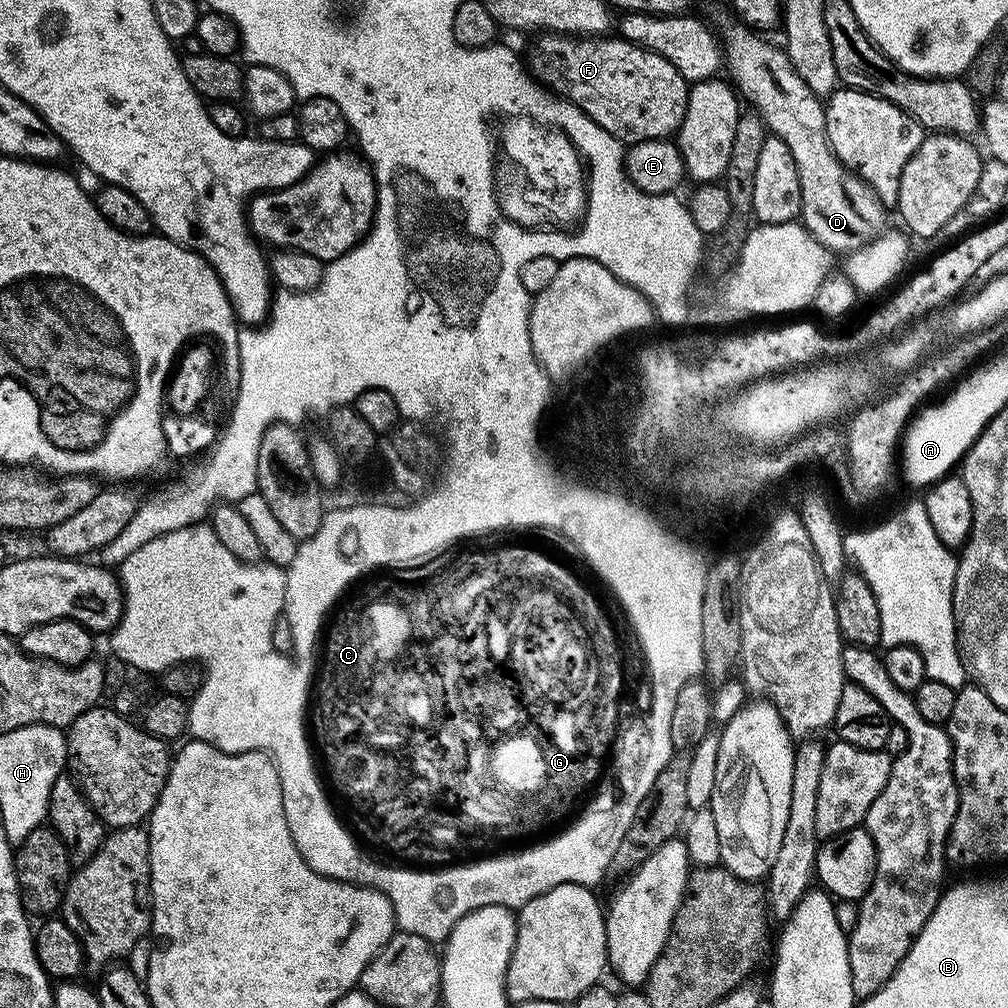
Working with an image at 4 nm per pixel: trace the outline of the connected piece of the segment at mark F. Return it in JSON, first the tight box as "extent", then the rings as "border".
{"extent":[532,34,689,146],"border":[[[559,34],[541,35],[541,40],[532,48],[532,64],[536,67],[535,79],[557,97],[576,105],[602,130],[614,134],[625,145],[631,146],[643,140],[662,140],[671,137],[679,129],[686,114],[689,81],[682,78],[666,58],[657,52],[646,52],[626,39],[576,38]]]}

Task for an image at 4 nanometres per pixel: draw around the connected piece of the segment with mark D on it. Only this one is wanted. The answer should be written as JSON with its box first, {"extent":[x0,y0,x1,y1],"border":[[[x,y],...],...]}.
{"extent":[722,22,889,254],"border":[[[732,22],[732,25],[725,30],[724,36],[722,32],[722,52],[726,57],[726,68],[732,71],[731,83],[747,103],[748,100],[752,103],[749,105],[764,120],[767,131],[773,136],[782,138],[782,142],[786,142],[786,146],[790,146],[790,155],[794,157],[794,166],[798,166],[798,182],[802,190],[800,216],[803,227],[811,234],[816,243],[821,244],[833,254],[855,252],[863,244],[875,240],[881,232],[885,231],[887,224],[884,223],[887,222],[889,213],[881,204],[880,199],[872,193],[870,186],[864,183],[856,173],[844,167],[844,163],[834,155],[832,148],[828,145],[826,114],[824,113],[825,101],[813,93],[810,86],[798,76],[785,49],[767,44],[760,36],[763,35],[757,34],[747,24],[739,22]]]}

